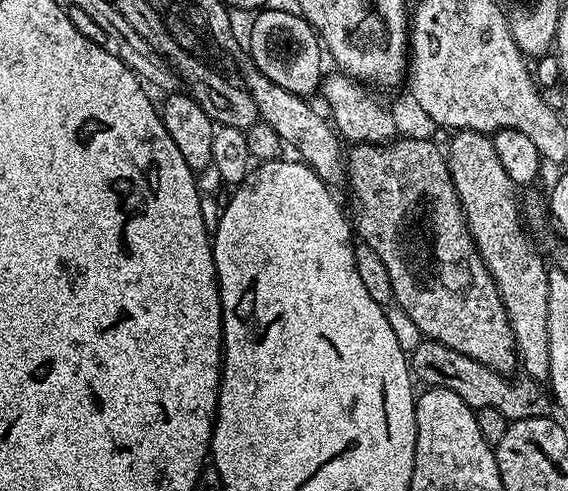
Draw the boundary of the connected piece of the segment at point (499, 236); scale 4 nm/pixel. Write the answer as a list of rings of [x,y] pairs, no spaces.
[[[460,130],[449,144],[446,144],[446,155],[450,174],[454,182],[454,190],[458,190],[460,205],[468,223],[470,234],[474,238],[476,248],[480,251],[482,262],[490,270],[494,282],[498,286],[498,294],[502,298],[502,306],[506,306],[506,314],[510,318],[510,330],[516,339],[516,355],[523,375],[529,380],[547,381],[550,370],[550,338],[547,332],[547,274],[549,265],[544,264],[538,249],[532,245],[524,224],[520,221],[520,204],[516,201],[517,185],[513,184],[510,174],[502,167],[498,159],[498,150],[494,150],[492,136],[482,132]]]

